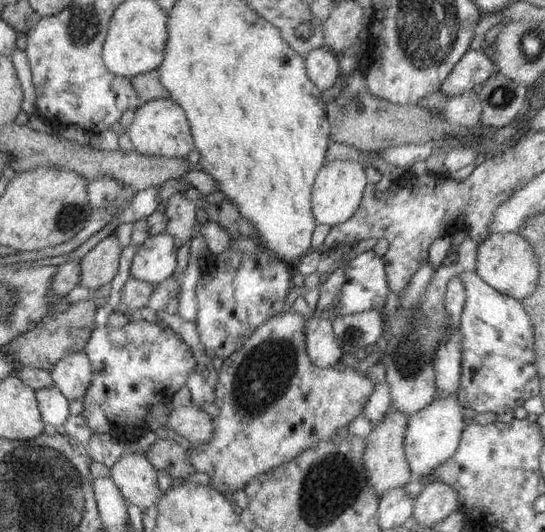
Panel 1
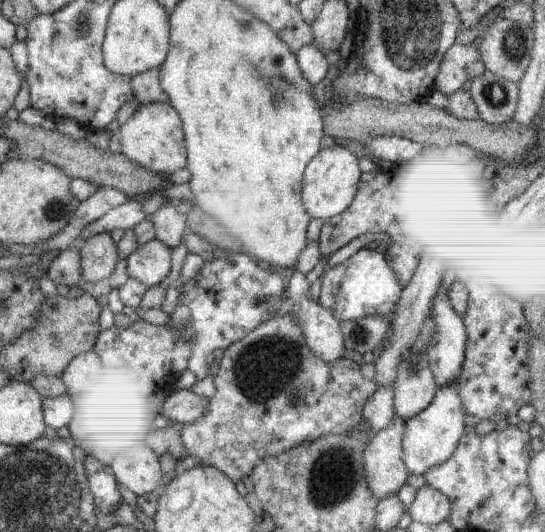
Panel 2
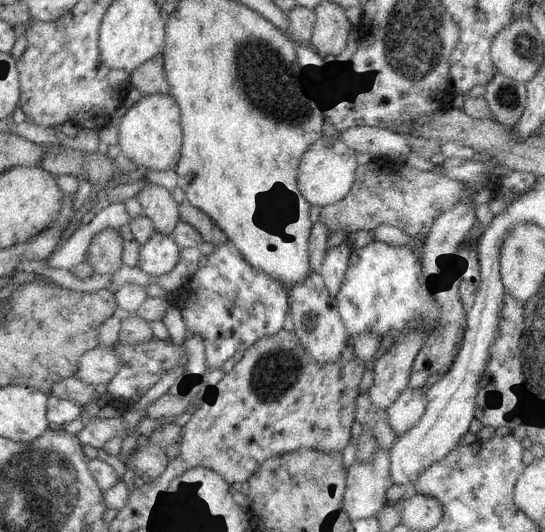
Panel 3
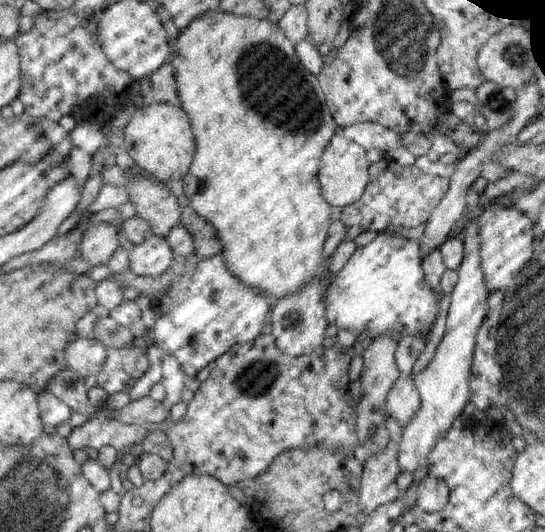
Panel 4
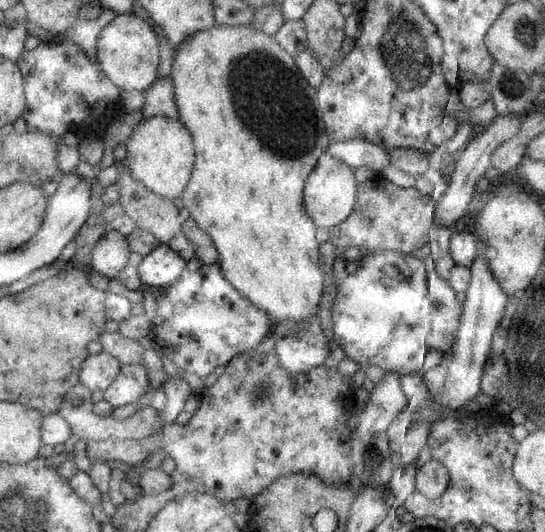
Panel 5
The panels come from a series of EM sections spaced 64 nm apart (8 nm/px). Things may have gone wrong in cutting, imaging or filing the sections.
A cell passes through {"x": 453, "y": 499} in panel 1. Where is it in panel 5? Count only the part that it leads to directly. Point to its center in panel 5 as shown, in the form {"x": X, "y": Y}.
{"x": 432, "y": 480}

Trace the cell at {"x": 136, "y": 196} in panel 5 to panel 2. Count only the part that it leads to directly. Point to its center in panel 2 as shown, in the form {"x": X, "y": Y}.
{"x": 170, "y": 226}

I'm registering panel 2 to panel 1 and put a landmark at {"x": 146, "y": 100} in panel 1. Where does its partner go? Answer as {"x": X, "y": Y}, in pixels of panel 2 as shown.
{"x": 143, "y": 102}

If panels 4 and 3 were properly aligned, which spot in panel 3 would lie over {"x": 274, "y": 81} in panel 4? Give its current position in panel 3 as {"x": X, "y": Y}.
{"x": 269, "y": 77}

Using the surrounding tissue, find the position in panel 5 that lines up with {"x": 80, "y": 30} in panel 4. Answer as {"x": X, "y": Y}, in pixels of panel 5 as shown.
{"x": 79, "y": 49}

